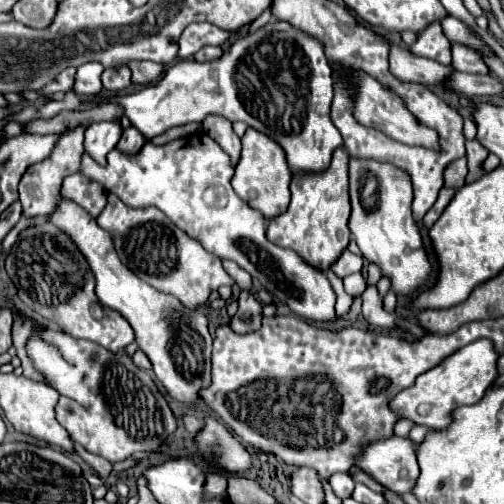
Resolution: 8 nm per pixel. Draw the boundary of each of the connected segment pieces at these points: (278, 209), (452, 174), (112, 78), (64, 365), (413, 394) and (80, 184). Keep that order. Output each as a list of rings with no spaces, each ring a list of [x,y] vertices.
[[[247,128],[241,140],[243,140],[243,150],[241,150],[241,160],[235,168],[233,188],[239,198],[243,198],[251,208],[257,208],[259,212],[263,212],[267,220],[271,220],[277,214],[285,212],[291,200],[291,192],[289,192],[291,170],[285,158],[285,150],[275,140],[253,128]]]
[[[466,157],[454,160],[444,170],[444,186],[460,188],[465,185],[465,179],[468,174],[468,166]]]
[[[125,68],[125,70],[105,70],[103,76],[103,88],[109,90],[109,92],[121,92],[125,88],[131,86],[131,70]]]
[[[31,338],[27,344],[29,356],[35,362],[35,368],[45,374],[45,378],[51,382],[51,386],[63,394],[69,396],[77,402],[81,402],[83,406],[89,406],[89,400],[81,388],[81,378],[75,372],[73,366],[69,366],[69,362],[65,362],[59,354],[59,350],[55,346],[49,346],[47,342],[41,342],[41,338]]]
[[[475,340],[473,344],[467,344],[465,348],[453,352],[449,358],[445,358],[445,362],[437,364],[433,370],[421,374],[415,386],[401,390],[391,406],[393,410],[397,410],[397,414],[401,414],[403,418],[411,418],[415,424],[445,430],[451,424],[451,414],[455,408],[477,404],[485,396],[487,388],[499,376],[497,360],[499,354],[497,350],[493,350],[491,340]]]
[[[79,172],[65,178],[61,192],[65,198],[83,206],[93,218],[97,218],[97,214],[101,214],[107,204],[107,196],[105,196],[103,186],[99,182],[93,182],[91,178],[81,176]]]

